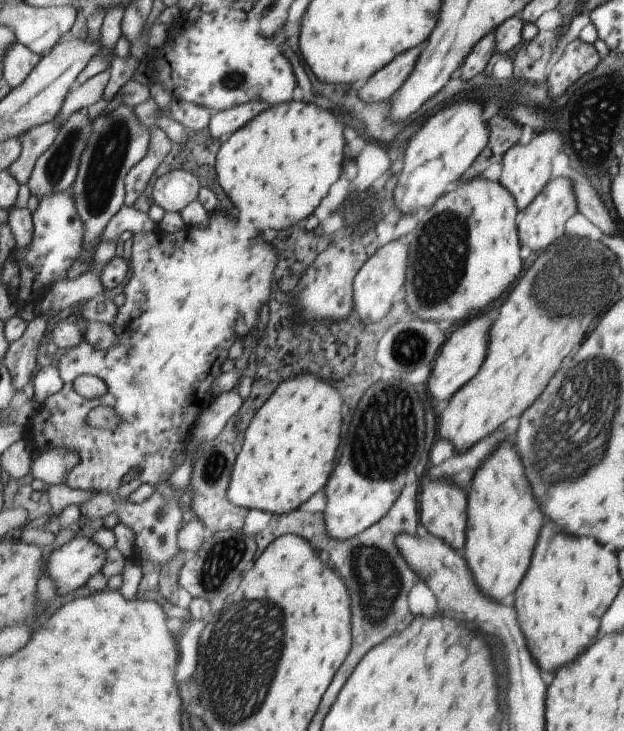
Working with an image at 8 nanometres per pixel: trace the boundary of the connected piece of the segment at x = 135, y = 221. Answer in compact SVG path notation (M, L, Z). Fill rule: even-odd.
M125 206L113 217L113 220L106 226L103 234L103 241L116 240L125 230L136 235L137 233L147 233L151 229L157 228L157 223L151 220L151 216L135 206Z

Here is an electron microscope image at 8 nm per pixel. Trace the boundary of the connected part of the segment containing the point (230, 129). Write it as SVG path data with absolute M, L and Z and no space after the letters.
M253 101L232 109L215 112L210 120L209 132L213 138L219 138L225 142L267 108L269 108L267 101Z

